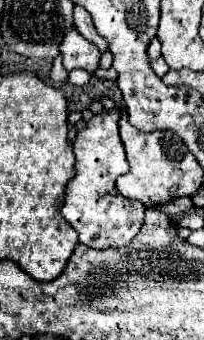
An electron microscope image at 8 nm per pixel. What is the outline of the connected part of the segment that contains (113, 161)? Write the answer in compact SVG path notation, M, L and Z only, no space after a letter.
M120 110L102 112L88 120L86 128L74 138L74 156L76 156L76 176L66 186L66 200L62 206L62 216L78 232L78 240L88 244L94 250L106 248L124 248L138 234L144 224L146 206L120 196L116 190L116 178L128 172L128 160L124 154L122 140L118 136Z

